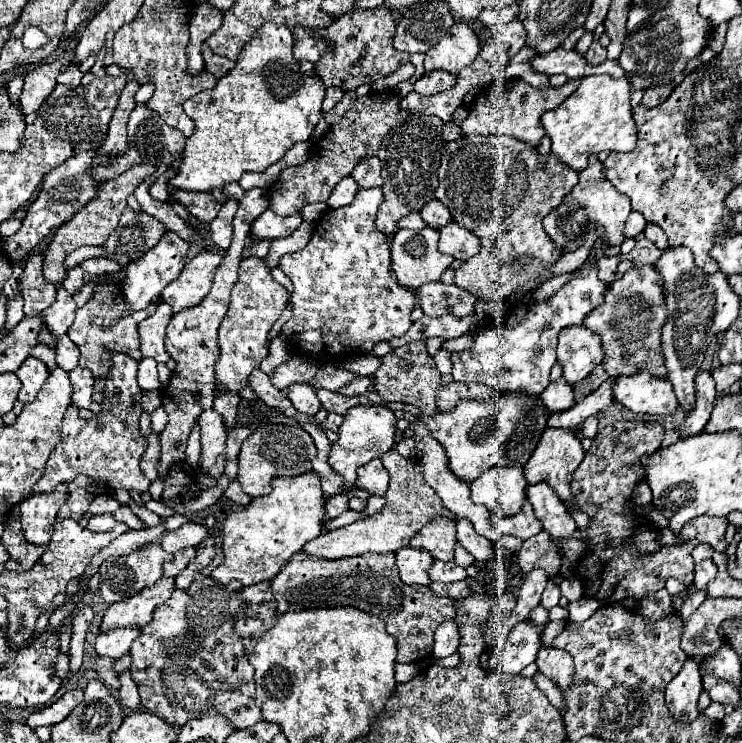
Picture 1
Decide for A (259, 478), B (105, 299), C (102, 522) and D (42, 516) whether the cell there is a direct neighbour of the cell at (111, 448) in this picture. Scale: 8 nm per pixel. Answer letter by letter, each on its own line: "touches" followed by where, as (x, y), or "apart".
A: apart
B: touches (111, 361)
C: apart
D: touches (50, 491)

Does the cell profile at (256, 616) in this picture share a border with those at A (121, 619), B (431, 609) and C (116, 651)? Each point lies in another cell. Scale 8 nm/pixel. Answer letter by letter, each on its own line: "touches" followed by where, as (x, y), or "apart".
A: touches (156, 608)
B: touches (273, 596)
C: touches (134, 640)

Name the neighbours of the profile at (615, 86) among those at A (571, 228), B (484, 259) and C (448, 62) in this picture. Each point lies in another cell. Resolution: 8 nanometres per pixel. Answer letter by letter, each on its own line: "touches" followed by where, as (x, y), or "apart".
A: touches (587, 162)
B: touches (563, 163)
C: apart

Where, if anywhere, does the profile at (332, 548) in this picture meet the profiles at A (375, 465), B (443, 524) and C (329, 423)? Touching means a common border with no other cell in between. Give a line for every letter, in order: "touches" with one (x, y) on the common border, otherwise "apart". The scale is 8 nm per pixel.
A: touches (387, 472)
B: touches (428, 521)
C: apart

